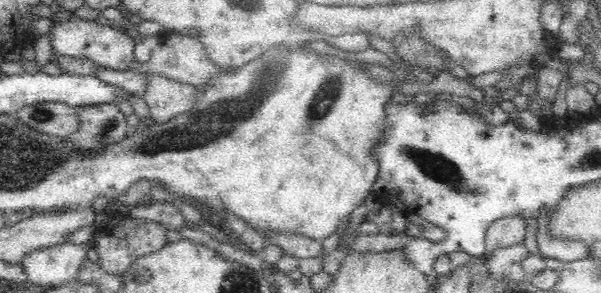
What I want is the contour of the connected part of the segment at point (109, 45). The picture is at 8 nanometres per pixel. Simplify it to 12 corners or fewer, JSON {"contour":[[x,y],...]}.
{"contour":[[81,19],[48,33],[52,52],[110,70],[136,61],[124,31]]}

